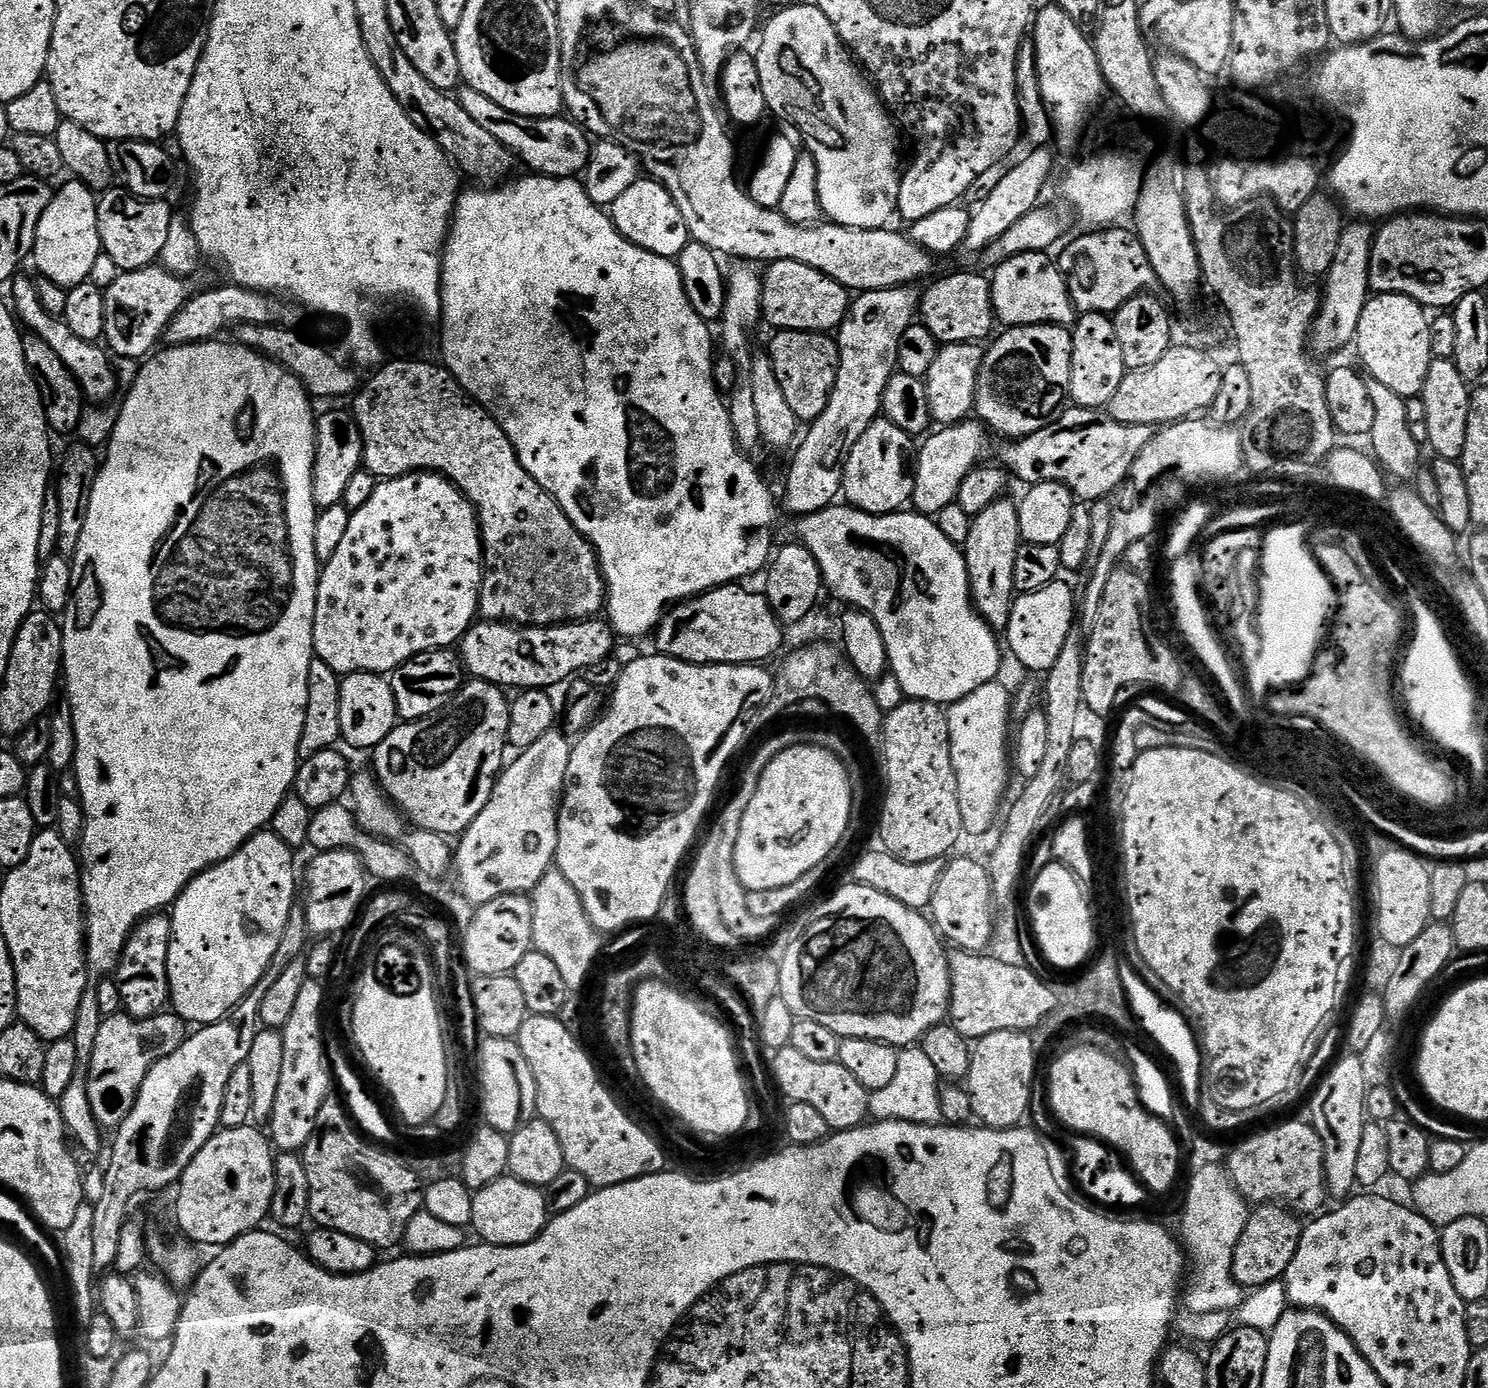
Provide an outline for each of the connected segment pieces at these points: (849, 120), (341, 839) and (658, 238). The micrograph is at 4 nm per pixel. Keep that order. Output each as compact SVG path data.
M815 3L796 4L793 8L782 9L765 28L763 25L759 40L760 49L755 49L754 59L768 107L773 113L781 112L780 116L796 126L806 141L807 155L814 158L818 170L821 213L831 223L851 228L882 228L891 225L892 216L894 220L897 215L902 175L902 164L896 161L897 129L875 87L854 63L830 18L826 18L826 14L822 14Z
M341 802L322 806L315 809L310 818L310 834L308 835L307 847L317 853L333 852L342 850L343 852L353 852L364 864L365 873L373 881L381 880L384 886L396 886L399 880L404 880L410 872L410 861L408 853L395 843L384 839L376 839L366 830L360 828L356 821L356 814L347 803Z
M640 178L617 201L610 205L610 215L616 228L626 239L638 247L659 256L679 257L690 242L688 227L682 218L682 210L670 198L670 194L656 180Z

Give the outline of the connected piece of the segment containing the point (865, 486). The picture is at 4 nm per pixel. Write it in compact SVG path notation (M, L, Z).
M877 418L858 438L854 450L844 467L844 486L842 496L851 507L875 516L887 512L901 511L911 501L912 481L914 479L914 440L907 436L894 422Z

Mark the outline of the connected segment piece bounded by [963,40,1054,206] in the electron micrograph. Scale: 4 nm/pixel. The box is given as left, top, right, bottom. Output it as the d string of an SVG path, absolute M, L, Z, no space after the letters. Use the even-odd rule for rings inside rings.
M1030 40L1024 41L1020 46L1015 76L1021 123L1024 125L1020 133L1020 138L1005 157L1000 158L998 162L994 162L994 165L990 166L990 169L986 170L985 173L970 186L964 195L963 203L965 205L975 206L986 201L991 191L998 186L999 182L1002 182L1003 178L1006 178L1007 174L1010 174L1015 167L1022 166L1022 164L1030 158L1030 155L1036 153L1037 150L1047 147L1053 139L1054 129L1051 116L1044 104L1044 99L1041 96L1041 84L1038 82L1036 48L1034 42Z

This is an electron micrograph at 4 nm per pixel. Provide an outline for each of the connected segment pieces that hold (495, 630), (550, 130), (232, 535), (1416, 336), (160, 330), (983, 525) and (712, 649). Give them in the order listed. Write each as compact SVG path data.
M593 618L566 624L549 624L546 628L484 620L473 623L472 627L468 629L468 633L460 639L458 655L463 663L465 673L469 677L485 680L505 690L511 690L511 688L516 688L515 690L527 690L529 688L552 690L555 684L560 684L563 680L568 679L571 681L573 678L584 674L587 668L598 667L615 650L616 643L618 643L618 637L613 632L611 623L604 618Z
M467 86L458 92L460 105L483 126L489 134L494 134L502 146L506 146L517 161L529 164L533 173L542 176L559 176L576 178L584 172L590 155L590 136L581 125L560 116L519 116L486 98L486 94L478 94L478 90Z
M205 342L205 343L202 343L202 344L181 344L181 345L179 345L179 346L168 346L168 347L165 347L165 348L164 348L164 349L163 349L163 350L164 350L164 351L165 351L165 352L160 352L160 351L157 351L157 352L156 352L156 353L155 353L155 355L153 355L153 356L152 356L152 357L151 357L151 358L148 358L148 359L145 359L145 360L144 360L144 361L143 361L143 363L141 363L141 365L140 365L140 373L139 373L139 374L138 374L138 376L137 376L137 380L136 380L136 381L135 381L135 382L134 382L134 384L133 384L133 385L132 385L132 386L131 386L131 388L129 388L129 389L127 389L127 392L126 392L126 396L128 396L128 397L126 397L126 398L125 398L125 400L124 400L124 405L122 405L122 404L120 404L120 405L119 405L119 408L118 408L118 409L119 409L119 416L118 416L118 418L117 418L117 425L116 425L116 426L114 426L114 430L113 430L113 434L112 434L112 436L111 436L111 437L110 437L110 438L109 438L109 440L108 440L108 443L107 443L107 445L106 445L106 451L108 451L108 457L107 457L107 456L106 456L106 455L105 455L105 456L104 456L104 457L103 457L103 460L102 460L102 463L101 463L101 466L100 466L100 473L99 473L99 474L98 474L98 478L97 478L97 479L96 479L96 481L95 481L95 482L94 482L94 494L90 494L90 510L89 510L89 512L87 512L87 514L86 514L86 527L85 527L85 528L84 528L84 529L82 529L82 538L81 538L81 539L80 539L80 541L79 541L79 542L78 542L78 546L77 546L77 547L76 547L76 551L75 551L75 553L74 553L74 555L73 555L73 556L72 556L72 557L71 557L71 560L70 560L70 561L71 561L71 566L72 566L72 600L71 600L71 602L70 602L70 603L69 603L69 604L68 604L68 611L67 611L67 612L65 612L65 613L63 613L63 616L62 616L62 627L63 627L63 629L64 629L64 662L63 662L63 665L62 665L62 676L63 676L63 679L64 679L64 680L65 680L65 681L66 681L66 680L67 680L67 679L68 679L68 689L66 689L66 695L67 695L67 698L68 698L68 701L70 701L70 703L72 703L72 709L73 709L73 710L74 710L74 734L75 734L75 735L76 735L76 762L75 762L75 765L74 765L74 769L75 769L75 771L76 771L76 774L77 774L77 780L78 780L78 786L80 786L80 787L81 787L81 796L80 796L80 803L81 803L81 804L83 804L83 806L84 806L84 832L83 832L83 834L82 834L82 835L80 835L80 839L79 839L79 841L78 841L78 859L79 859L79 862L80 862L80 888L81 888L81 890L82 890L82 891L84 891L84 915L85 915L85 917L86 917L86 951L87 951L87 954L88 954L88 970L89 970L89 973L91 973L91 975L92 975L92 976L93 976L93 977L96 977L96 978L108 978L108 977L111 977L111 976L112 976L112 975L113 975L113 973L115 973L115 970L116 970L116 968L117 968L117 966L118 966L118 965L119 965L119 964L120 964L120 955L122 955L122 954L123 954L123 952L124 952L124 947L125 947L125 946L126 946L126 942L127 942L127 941L128 941L128 937L129 937L129 936L131 936L131 935L132 935L132 932L133 932L133 931L134 931L134 929L135 929L135 928L136 928L136 925L137 925L137 924L139 924L139 923L140 923L140 921L141 921L141 920L147 920L147 919L148 919L148 917L149 917L149 916L151 916L151 915L153 915L153 914L156 914L156 913L159 913L159 912L160 912L160 911L161 911L161 910L164 910L164 909L167 909L167 908L168 908L168 907L169 907L169 906L171 906L171 905L173 905L173 904L175 904L175 902L176 902L176 900L177 900L177 899L178 899L178 898L179 898L179 896L180 896L180 891L182 891L182 889L184 889L184 888L185 888L185 887L186 887L186 885L187 885L187 884L188 884L188 883L190 883L190 882L191 882L191 880L192 880L192 878L193 878L193 876L197 876L197 874L198 874L198 873L199 873L199 872L205 872L205 871L206 871L206 870L207 870L207 869L208 869L208 868L212 868L212 867L213 867L213 866L214 866L214 865L216 865L216 864L217 864L217 863L218 863L218 862L222 862L222 861L223 861L223 860L225 860L225 859L226 859L226 858L230 858L230 857L231 857L231 856L233 856L233 855L234 855L234 853L235 853L235 852L236 852L236 851L237 851L237 850L239 850L239 848L241 848L241 846L242 846L242 845L243 845L243 844L245 844L245 842L246 842L246 841L248 841L248 839L250 839L250 837L251 837L251 836L254 836L254 835L256 835L256 833L257 833L257 832L259 832L259 831L261 831L261 829L263 829L263 828L264 828L264 827L265 827L265 825L267 825L267 824L268 824L268 823L269 823L269 821L271 821L271 819L272 819L272 815L273 815L273 814L274 814L274 810L278 810L278 806L279 806L279 805L280 805L280 803L281 803L281 802L282 802L282 798L283 798L283 797L284 797L284 796L286 796L286 795L289 795L289 793L291 793L291 792L292 792L292 791L293 791L293 788L294 788L294 785L295 785L295 782L296 782L296 770L297 770L297 767L298 767L298 742L299 742L299 741L300 741L300 739L301 739L301 738L302 738L302 726L303 726L303 725L304 725L304 711L305 711L305 710L306 710L306 674L307 674L307 673L308 673L308 671L309 671L309 670L310 670L310 666L311 666L311 665L312 665L312 661L313 661L313 659L314 659L314 649L313 649L313 646L312 646L312 631L313 631L313 630L314 630L314 614L315 614L315 613L316 613L316 591L317 591L317 590L318 590L318 582L319 582L319 581L320 581L320 574L321 574L321 571L322 571L322 564L321 564L321 561L319 561L319 560L317 560L317 558L316 558L316 551L315 551L315 550L314 550L314 526L315 526L315 525L316 525L316 518L317 518L317 515L318 515L318 509L317 509L317 507L316 507L316 503L315 503L315 502L314 502L314 478L313 478L313 477L312 477L312 475L313 475L313 474L314 474L314 458L315 458L315 457L316 457L316 422L317 422L317 419L318 419L318 416L317 416L317 413L316 413L316 412L315 412L315 411L314 411L314 412L313 412L313 413L312 413L312 404L313 404L313 401L312 401L312 400L311 400L311 399L310 399L310 397L309 397L309 395L308 395L308 392L307 392L307 391L306 391L306 390L305 390L305 389L304 389L304 387L303 387L303 386L301 386L301 384L300 384L300 383L299 383L299 382L298 382L298 378L294 378L294 377L293 377L293 376L291 376L291 375L290 375L290 374L289 374L289 372L287 372L287 370L286 370L286 369L284 369L284 368L283 368L283 366L282 366L282 365L281 365L281 364L276 364L276 363L275 363L275 362L274 362L274 361L273 361L273 360L270 360L270 359L268 359L268 357L267 357L267 356L261 356L261 355L260 355L260 353L258 353L258 352L255 352L255 351L254 351L254 350L250 350L250 349L249 349L249 348L244 348L244 347L242 347L242 345L240 345L240 344L238 344L238 343L235 343L235 342L227 342L227 343L228 343L228 344L220 344L220 343L221 343L221 342Z
M1393 292L1373 295L1362 310L1362 318L1358 318L1354 341L1354 349L1364 363L1363 371L1371 379L1382 382L1382 386L1394 390L1394 394L1419 397L1434 359L1430 350L1431 329L1430 316L1424 305Z
M159 266L121 272L114 286L104 289L106 302L104 340L107 347L117 357L125 356L139 362L143 361L157 347L155 344L161 343L170 322L190 299L188 284L189 281L185 277L175 276L173 272L167 272L165 268Z
M1015 499L995 500L986 510L972 517L970 538L962 545L968 581L972 591L972 604L976 611L993 630L1008 627L1010 610L1016 587L1014 586L1014 558L1020 545L1020 527L1018 526L1018 504Z
M739 583L724 584L700 596L683 601L665 611L659 628L654 633L657 653L691 664L758 664L763 665L779 648L785 647L785 629L774 614L767 595L751 592Z

